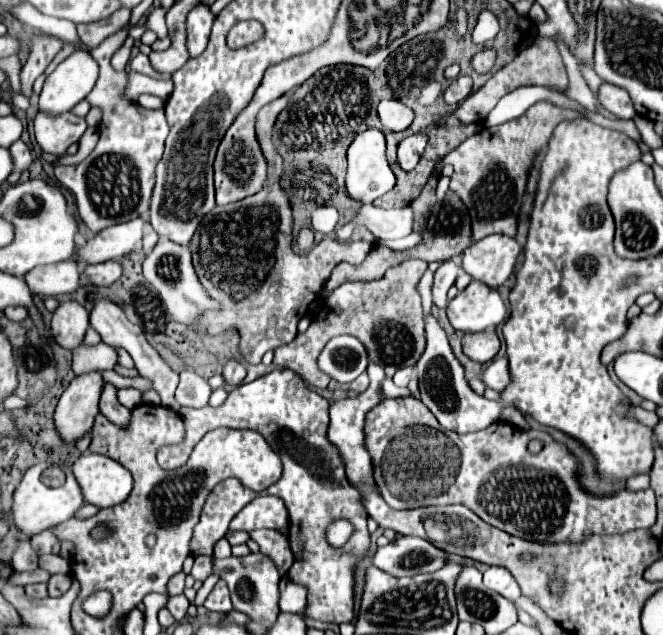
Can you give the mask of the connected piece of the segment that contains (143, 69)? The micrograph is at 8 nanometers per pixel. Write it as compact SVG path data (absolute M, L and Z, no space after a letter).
M137 54L137 56L129 62L129 68L131 68L133 72L141 72L141 74L147 74L147 76L153 76L153 78L163 78L163 76L165 76L165 74L157 72L157 70L151 66L151 62L149 62L149 58L147 58L145 54Z

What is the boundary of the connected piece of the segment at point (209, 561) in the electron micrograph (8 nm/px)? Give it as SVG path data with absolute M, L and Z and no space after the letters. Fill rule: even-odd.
M195 556L195 564L191 574L195 580L205 580L213 572L213 558L211 556Z

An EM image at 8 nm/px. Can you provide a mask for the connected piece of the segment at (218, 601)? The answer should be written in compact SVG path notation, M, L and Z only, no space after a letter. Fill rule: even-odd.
M219 580L215 584L215 588L211 590L211 594L207 596L207 600L205 600L203 606L207 610L211 610L211 612L221 612L221 614L233 610L231 608L231 598L229 598L229 588L227 588L227 584L223 580Z

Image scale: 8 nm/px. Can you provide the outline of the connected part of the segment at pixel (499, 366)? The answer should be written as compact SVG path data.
M493 358L491 364L483 370L481 380L485 382L485 386L501 392L509 382L511 382L511 374L509 374L509 362L507 358Z

